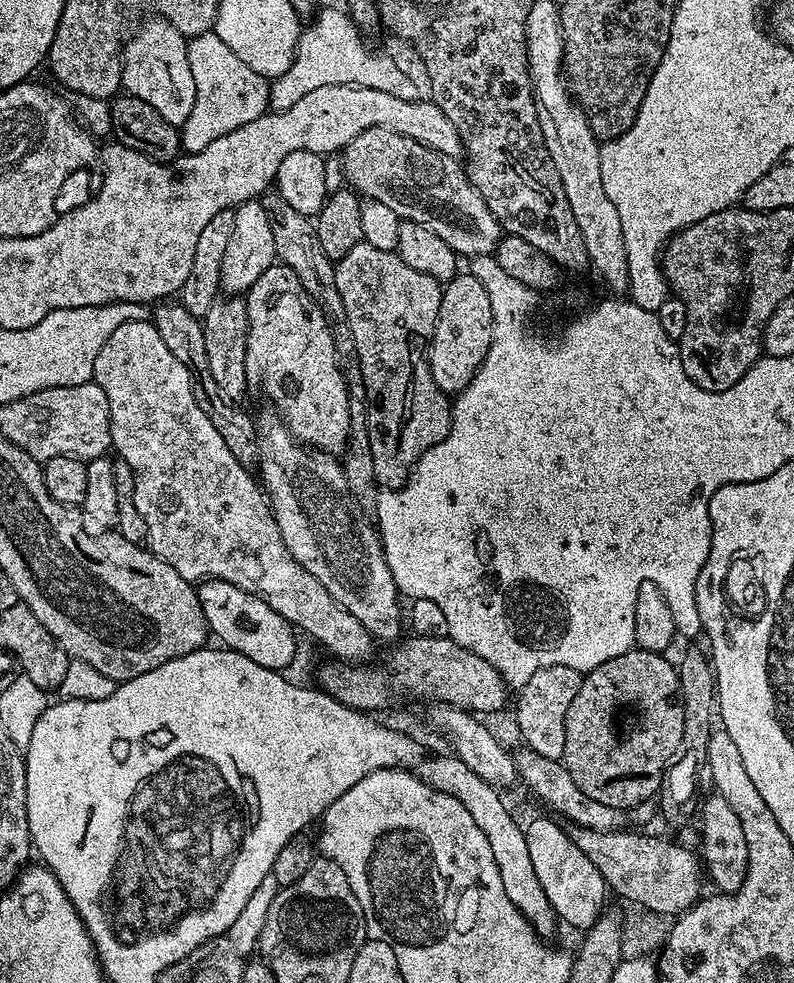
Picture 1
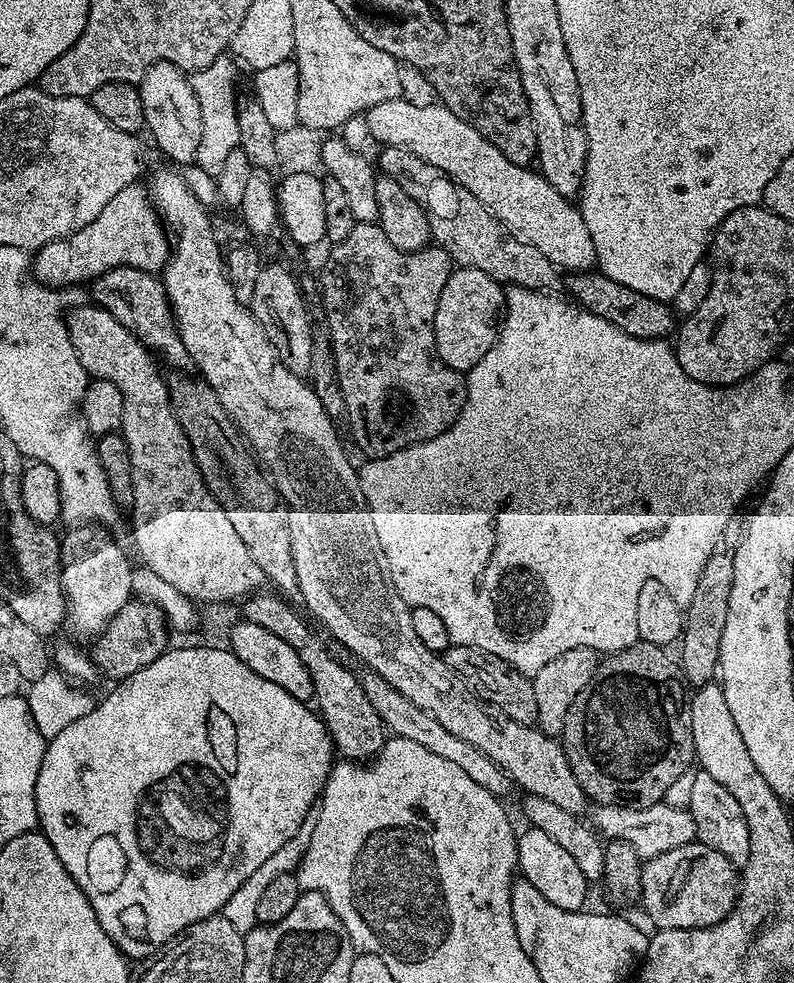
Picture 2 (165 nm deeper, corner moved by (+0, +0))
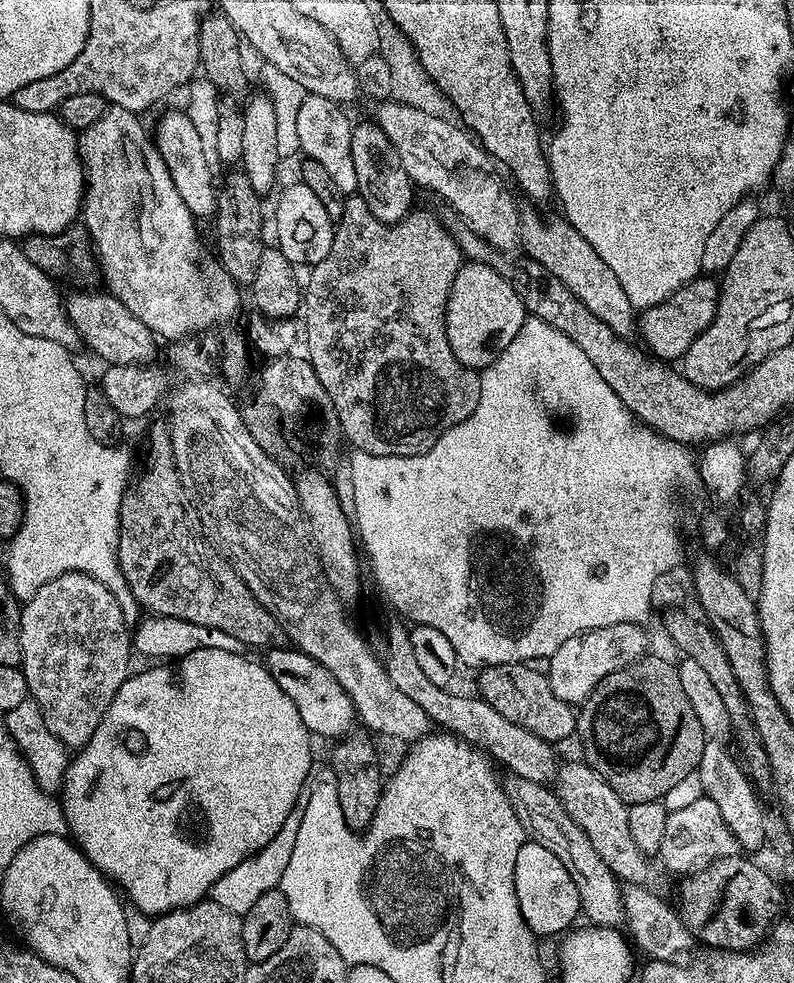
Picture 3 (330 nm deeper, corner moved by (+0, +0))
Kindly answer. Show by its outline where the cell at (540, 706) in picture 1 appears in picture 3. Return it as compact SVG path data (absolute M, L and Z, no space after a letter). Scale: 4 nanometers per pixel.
M615 624L566 638L566 642L562 642L562 646L558 646L558 650L546 660L550 690L554 690L555 697L562 702L573 706L583 704L602 678L644 659L649 651L648 636L644 631L638 624Z

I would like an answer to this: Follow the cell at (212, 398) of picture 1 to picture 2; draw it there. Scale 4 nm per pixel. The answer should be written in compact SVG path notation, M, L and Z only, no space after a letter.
M122 266L106 270L106 274L91 281L91 288L91 303L114 314L114 318L118 318L118 322L122 322L122 326L126 326L126 330L130 330L130 334L138 337L165 365L173 364L176 367L173 369L176 370L188 370L193 367L186 346L182 346L180 331L176 329L176 320L172 316L172 304L168 301L163 279L159 275Z

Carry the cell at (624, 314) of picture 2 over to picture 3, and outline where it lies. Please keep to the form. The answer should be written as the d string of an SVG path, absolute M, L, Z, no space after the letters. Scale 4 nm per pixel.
M701 274L688 284L683 284L658 306L643 309L638 316L638 336L640 332L644 339L643 347L661 362L679 361L686 350L690 350L690 342L694 342L694 338L698 338L698 334L702 334L702 330L706 330L710 322L714 322L719 297L719 283L711 275Z

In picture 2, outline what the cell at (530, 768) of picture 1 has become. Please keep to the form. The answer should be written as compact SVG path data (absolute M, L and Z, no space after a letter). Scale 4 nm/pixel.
M663 802L651 804L645 808L623 808L613 804L596 804L591 809L591 812L590 823L601 837L608 840L625 840L630 842L630 846L634 846L634 850L640 855L641 861L654 858L658 854L666 854L666 850L678 850L678 846L686 846L696 840L694 818L688 813L687 808L675 808Z

